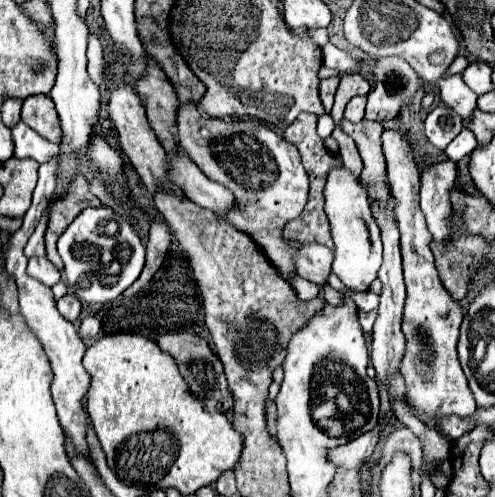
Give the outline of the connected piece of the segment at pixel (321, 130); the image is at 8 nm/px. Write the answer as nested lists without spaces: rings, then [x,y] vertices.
[[[325,113],[318,118],[317,133],[323,140],[331,136],[331,133],[334,128],[335,123],[330,114]]]

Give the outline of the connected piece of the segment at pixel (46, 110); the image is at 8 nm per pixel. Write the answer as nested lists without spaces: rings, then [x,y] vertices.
[[[38,94],[26,98],[22,106],[22,120],[48,142],[60,144],[62,130],[58,124],[58,114],[54,110],[54,104],[48,96]]]

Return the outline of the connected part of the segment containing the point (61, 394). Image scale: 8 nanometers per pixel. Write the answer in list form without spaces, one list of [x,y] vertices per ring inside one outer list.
[[[54,156],[48,164],[42,164],[40,166],[40,174],[38,174],[38,186],[34,190],[34,200],[32,200],[32,206],[28,208],[28,212],[24,214],[24,224],[18,232],[12,234],[10,238],[10,250],[6,252],[6,272],[8,276],[18,284],[18,294],[20,294],[20,316],[24,318],[24,322],[28,324],[28,328],[36,334],[36,338],[42,342],[42,348],[44,348],[44,354],[48,356],[48,362],[52,366],[52,386],[50,386],[50,392],[52,392],[52,398],[54,398],[54,404],[56,404],[56,410],[58,410],[58,418],[60,418],[60,424],[62,428],[68,432],[70,440],[74,442],[76,450],[80,454],[88,454],[88,446],[86,446],[86,414],[82,410],[82,398],[84,394],[88,392],[88,386],[90,386],[90,376],[88,372],[84,370],[82,366],[82,356],[86,352],[86,346],[82,342],[82,338],[78,336],[76,328],[72,322],[68,322],[66,318],[60,316],[60,312],[56,310],[56,298],[52,294],[52,290],[44,284],[40,284],[40,280],[34,280],[32,276],[26,274],[26,256],[22,254],[22,248],[28,240],[28,236],[34,232],[36,224],[40,222],[42,218],[42,212],[46,210],[46,204],[48,204],[48,198],[52,196],[54,192],[54,186],[56,186],[56,172],[58,172],[58,156]]]

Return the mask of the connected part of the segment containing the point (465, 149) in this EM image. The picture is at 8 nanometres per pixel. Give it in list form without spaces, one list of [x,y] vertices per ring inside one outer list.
[[[464,128],[464,132],[460,132],[460,136],[456,136],[456,138],[448,144],[448,148],[446,148],[444,152],[446,152],[446,156],[448,156],[450,160],[458,162],[460,158],[468,156],[468,154],[476,148],[476,144],[478,144],[478,142],[476,142],[476,138],[472,136],[472,132]]]

